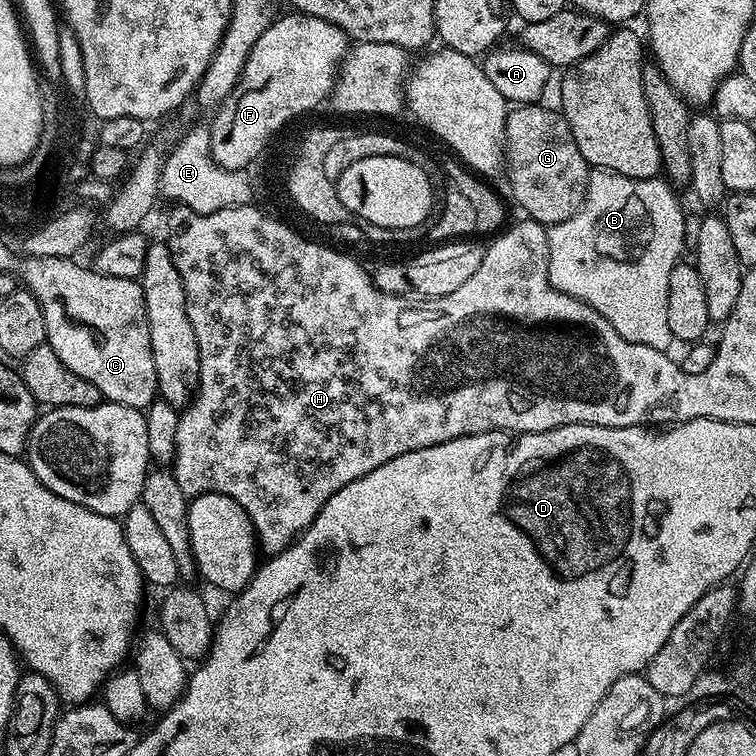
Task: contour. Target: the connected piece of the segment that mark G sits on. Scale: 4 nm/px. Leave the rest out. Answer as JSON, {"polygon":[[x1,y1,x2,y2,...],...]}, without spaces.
{"polygon":[[516,106,509,111,506,130,504,131,504,150,506,153,506,173,512,183,512,192,516,200,525,208,527,215,545,226,566,222,582,206,584,195,588,189,590,165,582,158,582,150,578,150,578,142,574,142,574,134,559,111,547,112,541,106]]}

